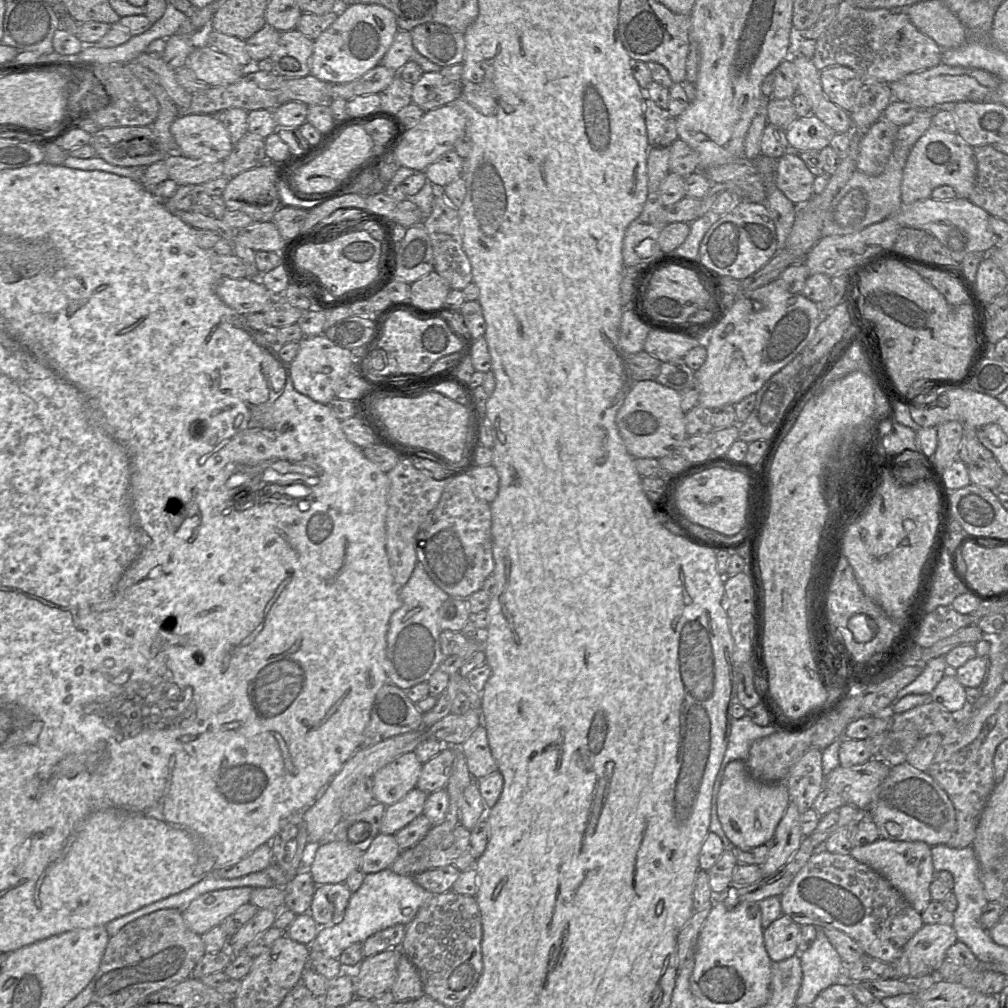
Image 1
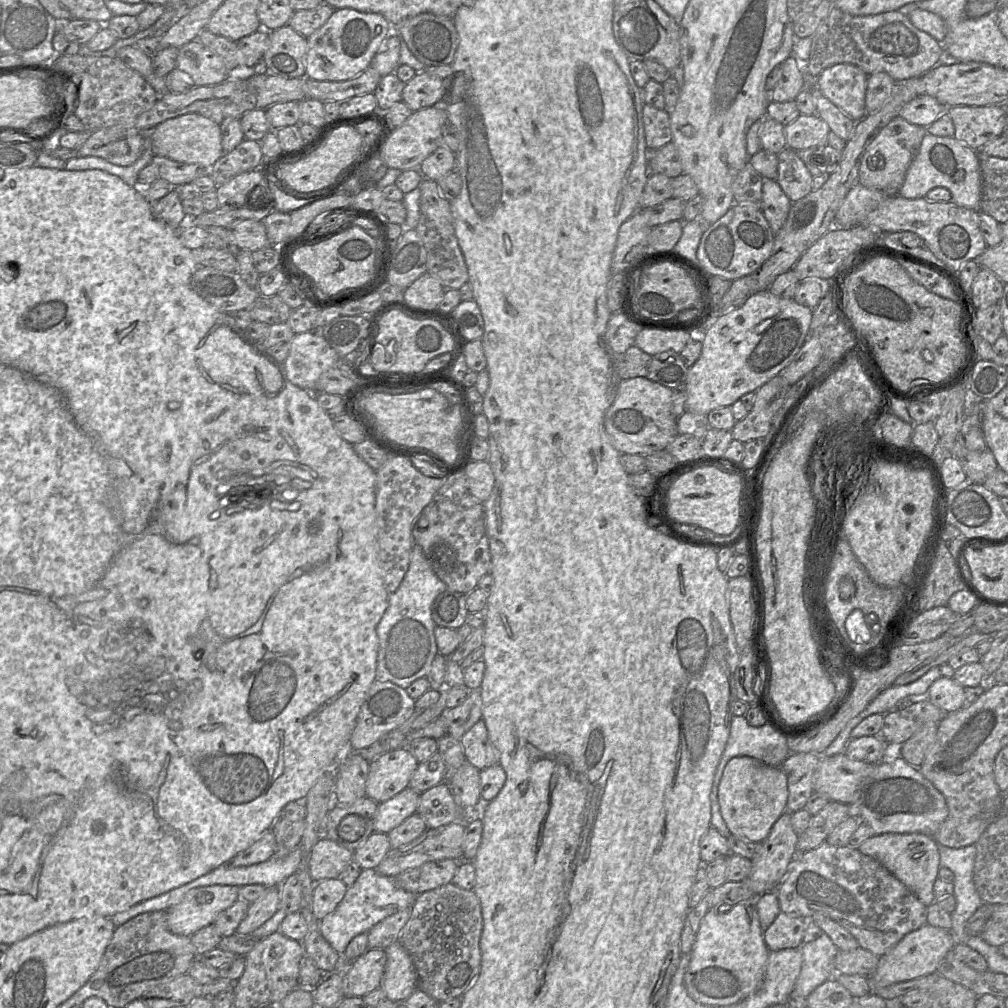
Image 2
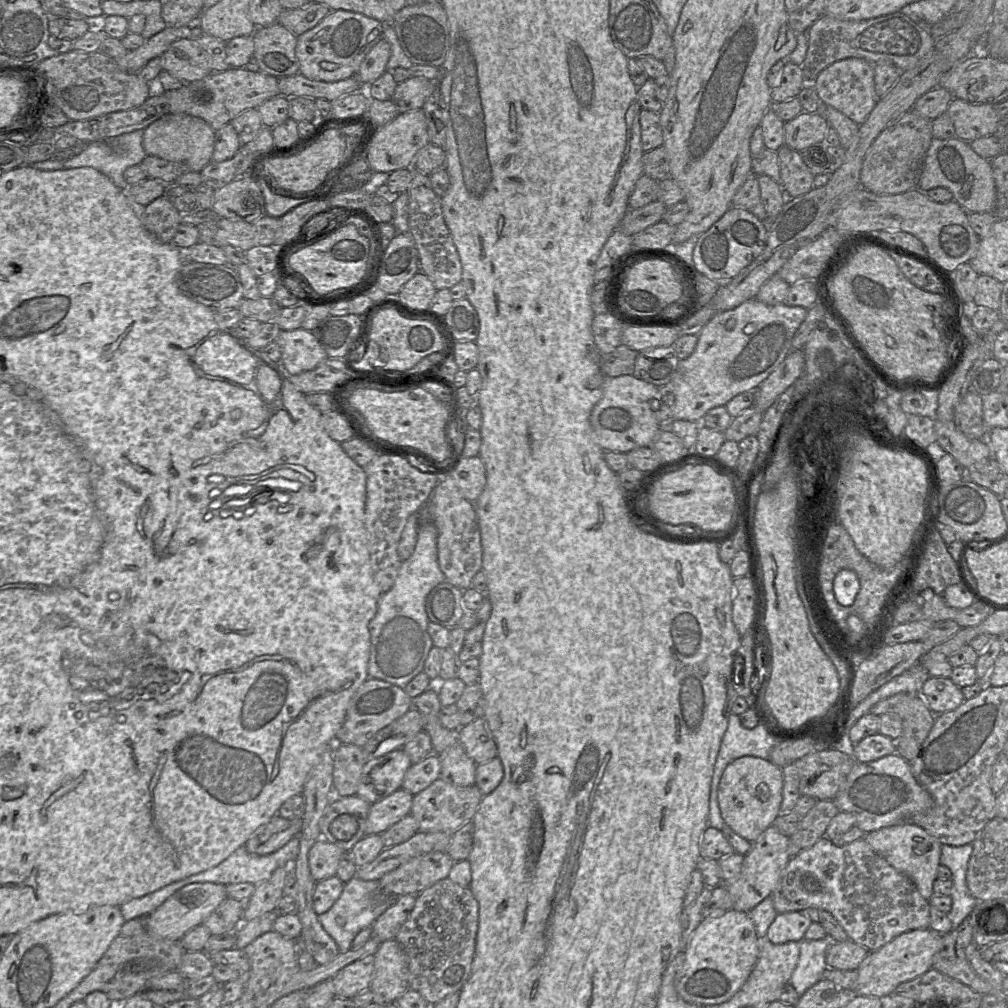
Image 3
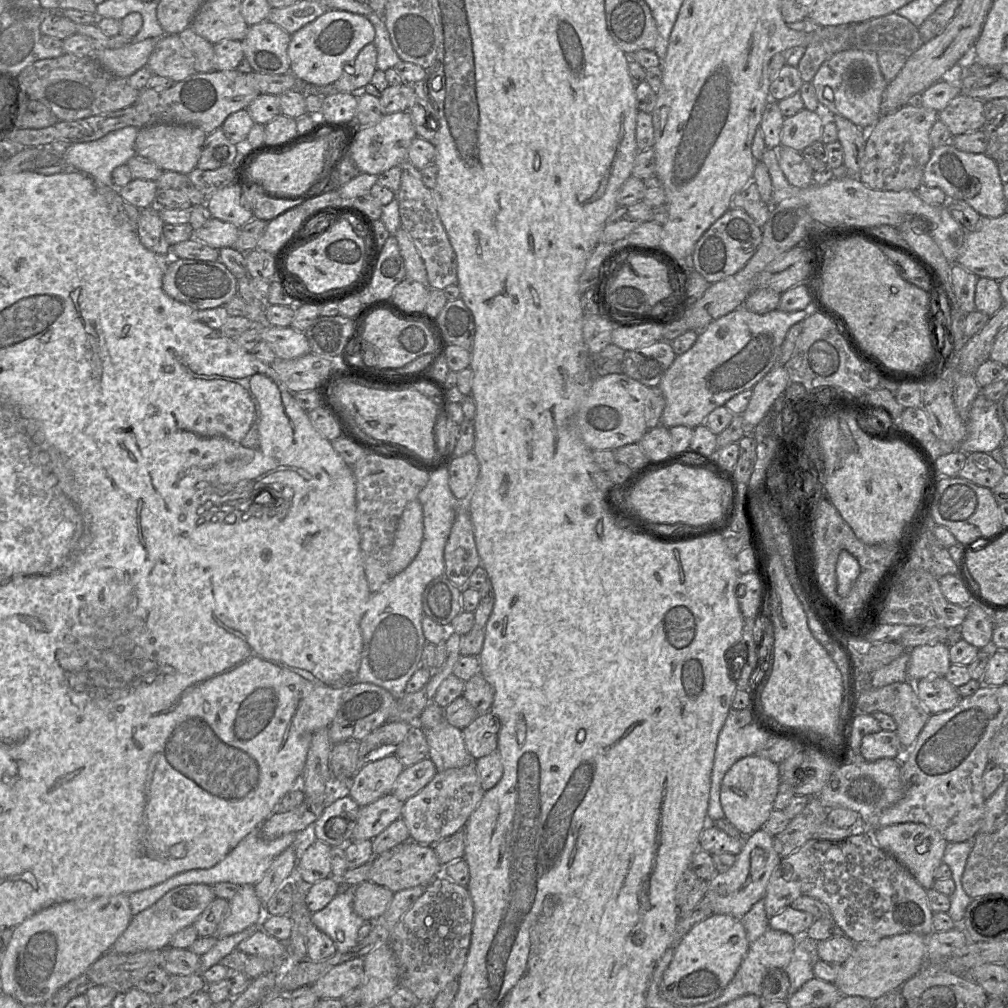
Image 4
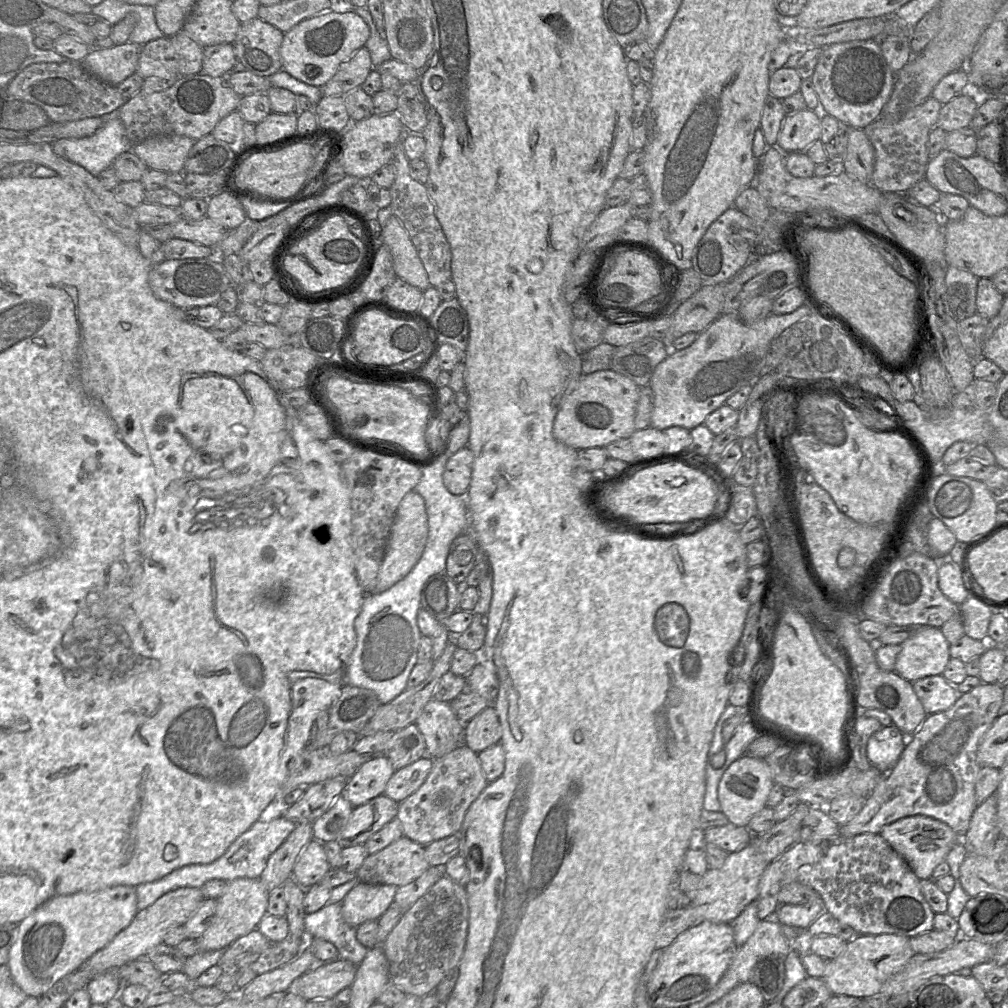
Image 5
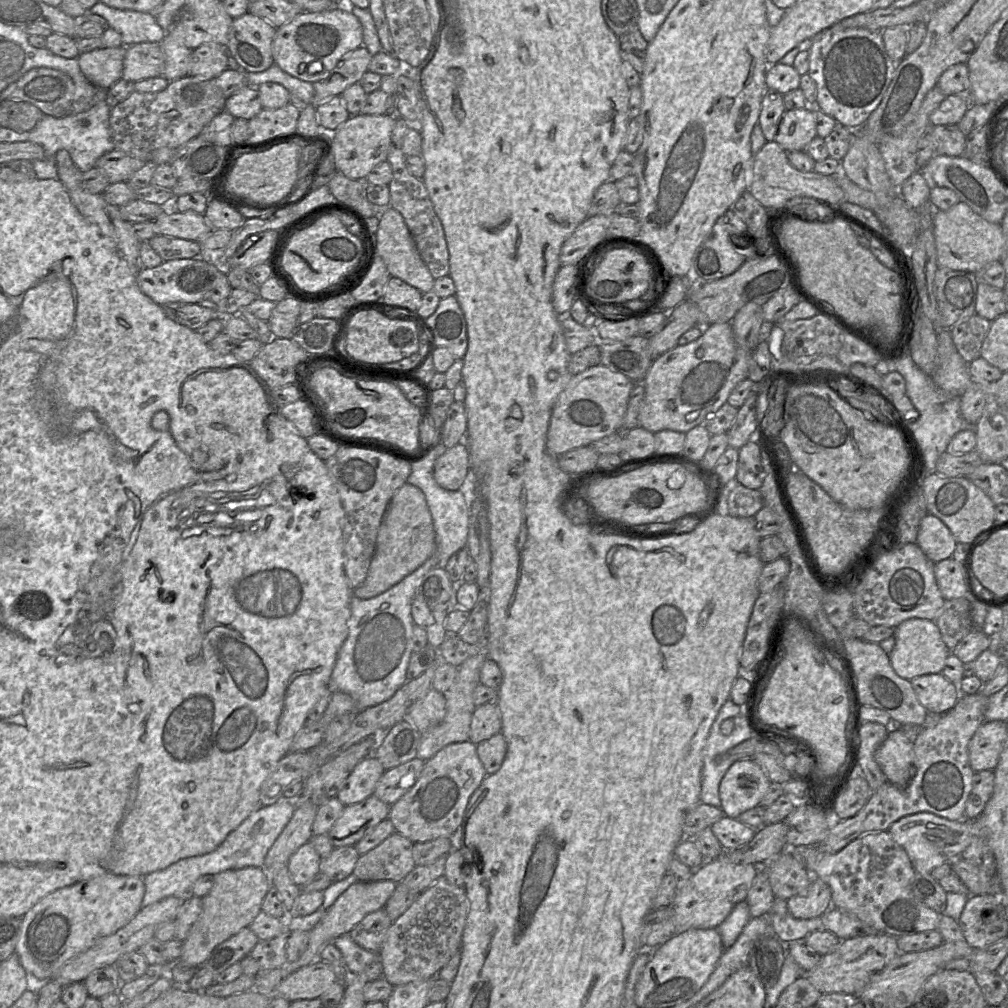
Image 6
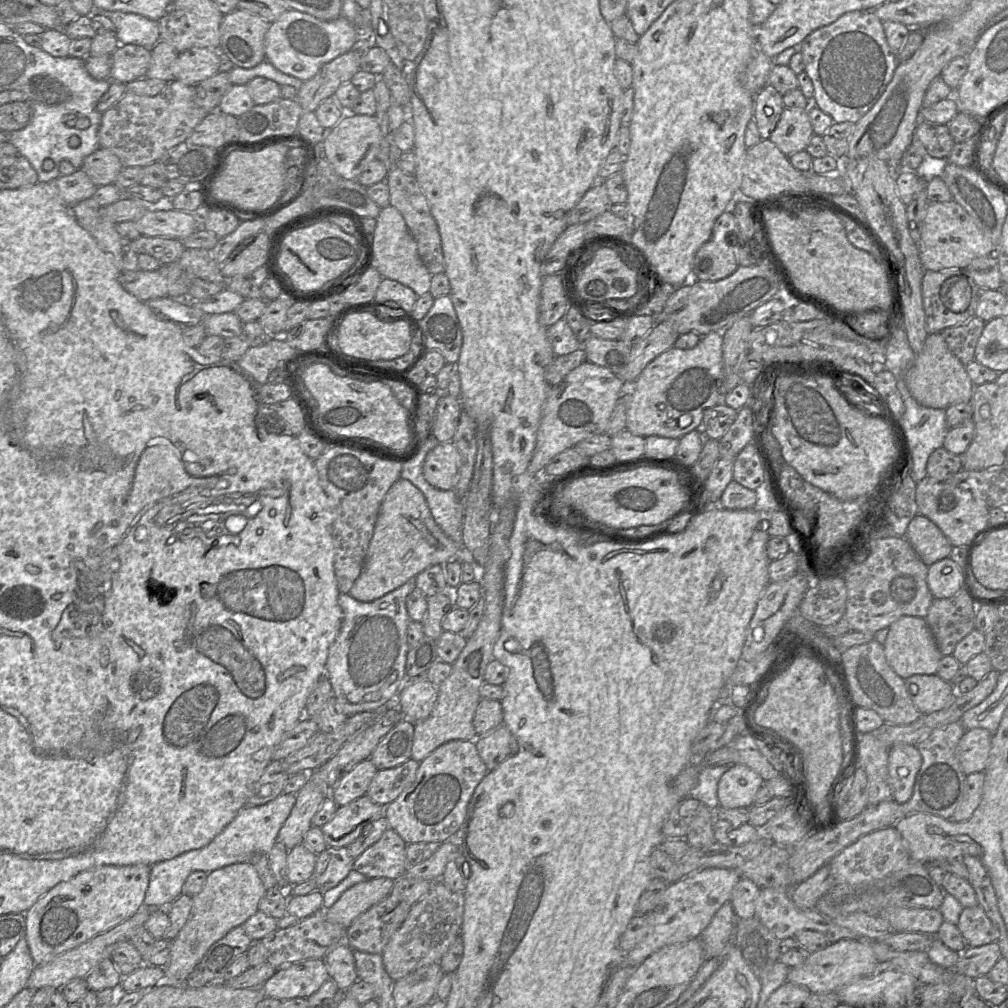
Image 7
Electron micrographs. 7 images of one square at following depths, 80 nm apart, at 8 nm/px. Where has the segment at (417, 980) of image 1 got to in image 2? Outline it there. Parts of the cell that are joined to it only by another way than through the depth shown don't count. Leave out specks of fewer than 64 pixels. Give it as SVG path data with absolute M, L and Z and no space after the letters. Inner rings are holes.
M395 942L384 949L386 965L380 988L387 1000L403 1003L417 990L414 964L405 948Z

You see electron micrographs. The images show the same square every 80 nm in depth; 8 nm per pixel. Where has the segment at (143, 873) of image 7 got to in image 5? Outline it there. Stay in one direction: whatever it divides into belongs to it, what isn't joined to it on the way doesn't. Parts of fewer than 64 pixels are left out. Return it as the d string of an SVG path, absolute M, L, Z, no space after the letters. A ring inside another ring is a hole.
M118 885L103 890L55 896L36 908L16 927L7 968L13 981L30 997L41 997L57 981L82 967L96 952L106 947L122 930L127 928L137 914L136 887Z

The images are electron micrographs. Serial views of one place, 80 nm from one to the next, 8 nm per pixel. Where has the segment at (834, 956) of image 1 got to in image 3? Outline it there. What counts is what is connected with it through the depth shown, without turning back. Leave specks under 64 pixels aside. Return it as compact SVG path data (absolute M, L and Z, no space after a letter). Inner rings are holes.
M830 937L800 941L798 963L790 978L790 984L800 996L823 979L823 973L828 968L826 951L831 943Z

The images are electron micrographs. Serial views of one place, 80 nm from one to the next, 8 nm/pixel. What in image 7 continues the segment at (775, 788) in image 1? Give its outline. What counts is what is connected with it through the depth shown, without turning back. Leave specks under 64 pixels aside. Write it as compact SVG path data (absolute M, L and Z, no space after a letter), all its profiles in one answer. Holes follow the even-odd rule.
M734 763L718 782L718 799L723 808L749 808L765 780L754 770Z

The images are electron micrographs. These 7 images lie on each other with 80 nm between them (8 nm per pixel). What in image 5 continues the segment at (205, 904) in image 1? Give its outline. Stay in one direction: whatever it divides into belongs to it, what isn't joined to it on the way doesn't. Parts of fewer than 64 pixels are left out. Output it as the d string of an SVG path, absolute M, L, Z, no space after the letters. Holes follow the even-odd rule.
M182 887L167 892L152 905L138 911L130 925L106 947L90 957L80 969L92 969L101 973L116 969L132 960L144 958L152 948L163 943L163 939L170 929L184 926L199 908L203 899L200 888Z

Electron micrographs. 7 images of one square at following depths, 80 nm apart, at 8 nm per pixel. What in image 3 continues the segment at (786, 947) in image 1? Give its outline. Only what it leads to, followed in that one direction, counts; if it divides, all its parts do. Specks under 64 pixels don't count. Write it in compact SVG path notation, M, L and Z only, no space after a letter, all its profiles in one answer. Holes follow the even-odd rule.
M799 911L778 913L765 936L774 944L800 942L811 922L809 917Z

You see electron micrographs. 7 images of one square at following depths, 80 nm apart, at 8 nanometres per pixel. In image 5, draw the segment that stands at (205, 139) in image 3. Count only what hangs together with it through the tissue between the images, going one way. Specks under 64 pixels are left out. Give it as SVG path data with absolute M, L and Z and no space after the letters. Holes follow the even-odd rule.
M177 135L150 137L132 146L132 152L150 169L183 172L187 155L196 141Z

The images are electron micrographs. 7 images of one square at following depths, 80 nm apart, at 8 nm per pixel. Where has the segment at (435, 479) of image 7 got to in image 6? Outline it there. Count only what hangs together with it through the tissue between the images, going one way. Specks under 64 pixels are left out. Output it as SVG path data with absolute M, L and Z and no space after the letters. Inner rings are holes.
M465 441L446 449L434 464L433 476L445 490L458 491L462 488L469 469L469 450Z

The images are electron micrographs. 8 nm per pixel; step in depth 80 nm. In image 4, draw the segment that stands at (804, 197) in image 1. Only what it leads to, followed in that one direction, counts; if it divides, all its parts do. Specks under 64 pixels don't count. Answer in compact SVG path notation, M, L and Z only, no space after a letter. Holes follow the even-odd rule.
M778 147L778 163L788 182L796 187L806 187L813 183L813 169L798 152L790 147Z

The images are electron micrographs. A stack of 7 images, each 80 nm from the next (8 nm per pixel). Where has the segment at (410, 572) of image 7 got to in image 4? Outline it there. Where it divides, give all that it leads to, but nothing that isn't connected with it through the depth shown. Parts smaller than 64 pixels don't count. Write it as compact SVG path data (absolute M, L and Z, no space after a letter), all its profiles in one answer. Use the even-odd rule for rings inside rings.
M419 499L409 502L401 514L390 553L390 579L402 572L416 557L423 539L423 508Z

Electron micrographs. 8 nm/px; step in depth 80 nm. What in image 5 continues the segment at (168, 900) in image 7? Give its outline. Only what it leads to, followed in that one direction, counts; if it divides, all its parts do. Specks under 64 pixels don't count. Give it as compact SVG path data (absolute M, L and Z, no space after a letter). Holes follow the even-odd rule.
M282 815L274 817L268 821L258 819L249 829L238 836L226 852L214 862L208 864L186 865L172 871L159 880L142 883L136 886L138 911L152 905L167 892L178 888L201 888L203 884L213 879L230 882L238 878L260 878L270 855L286 840L295 826L296 824L285 819Z

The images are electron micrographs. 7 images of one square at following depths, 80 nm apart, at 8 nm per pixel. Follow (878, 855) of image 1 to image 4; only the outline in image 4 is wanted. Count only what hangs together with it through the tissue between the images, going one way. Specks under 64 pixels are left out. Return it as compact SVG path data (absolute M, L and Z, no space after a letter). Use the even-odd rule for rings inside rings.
M905 822L884 826L871 833L875 843L900 862L924 889L933 888L934 872L943 862L948 844L937 830L922 823Z

